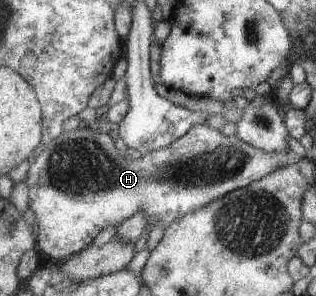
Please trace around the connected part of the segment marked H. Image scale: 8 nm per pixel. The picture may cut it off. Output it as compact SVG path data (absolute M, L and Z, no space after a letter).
M207 124L195 125L189 133L159 151L143 153L139 158L125 156L115 147L111 135L98 133L82 126L64 131L51 141L43 151L38 151L30 162L27 178L29 206L35 215L38 245L43 253L58 261L65 261L89 247L106 227L118 227L121 223L143 215L147 219L145 232L148 234L159 223L168 228L175 219L193 213L215 199L231 191L247 187L273 171L287 167L296 160L291 151L265 151L237 136L231 137Z

